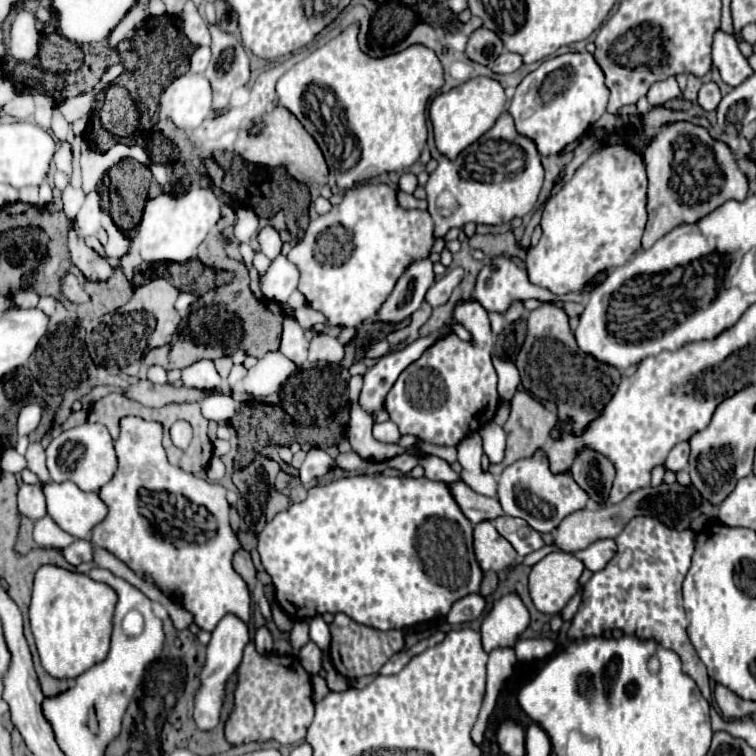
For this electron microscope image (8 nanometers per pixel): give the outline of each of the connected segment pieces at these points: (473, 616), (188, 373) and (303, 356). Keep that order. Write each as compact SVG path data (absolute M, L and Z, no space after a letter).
M479 592L469 594L453 604L451 612L447 614L447 622L449 624L463 624L463 622L477 620L483 610L485 610L485 598Z
M197 360L195 364L183 368L181 376L185 386L199 390L221 390L221 376L213 364L213 360Z
M285 316L282 324L281 352L301 366L307 360L308 350L309 341L303 328L297 324L295 318Z

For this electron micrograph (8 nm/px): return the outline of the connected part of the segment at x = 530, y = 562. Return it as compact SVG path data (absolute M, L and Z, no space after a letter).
M555 544L544 545L541 549L526 555L523 559L523 563L527 562L527 565L529 567L532 567L537 562L539 562L539 560L544 558L547 554L555 550L559 550L559 548L555 546Z

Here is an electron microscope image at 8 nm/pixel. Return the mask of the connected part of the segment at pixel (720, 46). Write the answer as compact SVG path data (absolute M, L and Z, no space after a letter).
M721 28L713 34L713 66L719 68L723 82L729 86L739 86L753 74L747 58L737 48L735 36L723 32Z

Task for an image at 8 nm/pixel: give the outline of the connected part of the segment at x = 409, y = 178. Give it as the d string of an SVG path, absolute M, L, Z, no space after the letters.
M411 172L401 174L401 178L399 178L399 190L407 192L407 194L413 194L415 188L417 188L417 178L415 178L415 174L411 174Z

